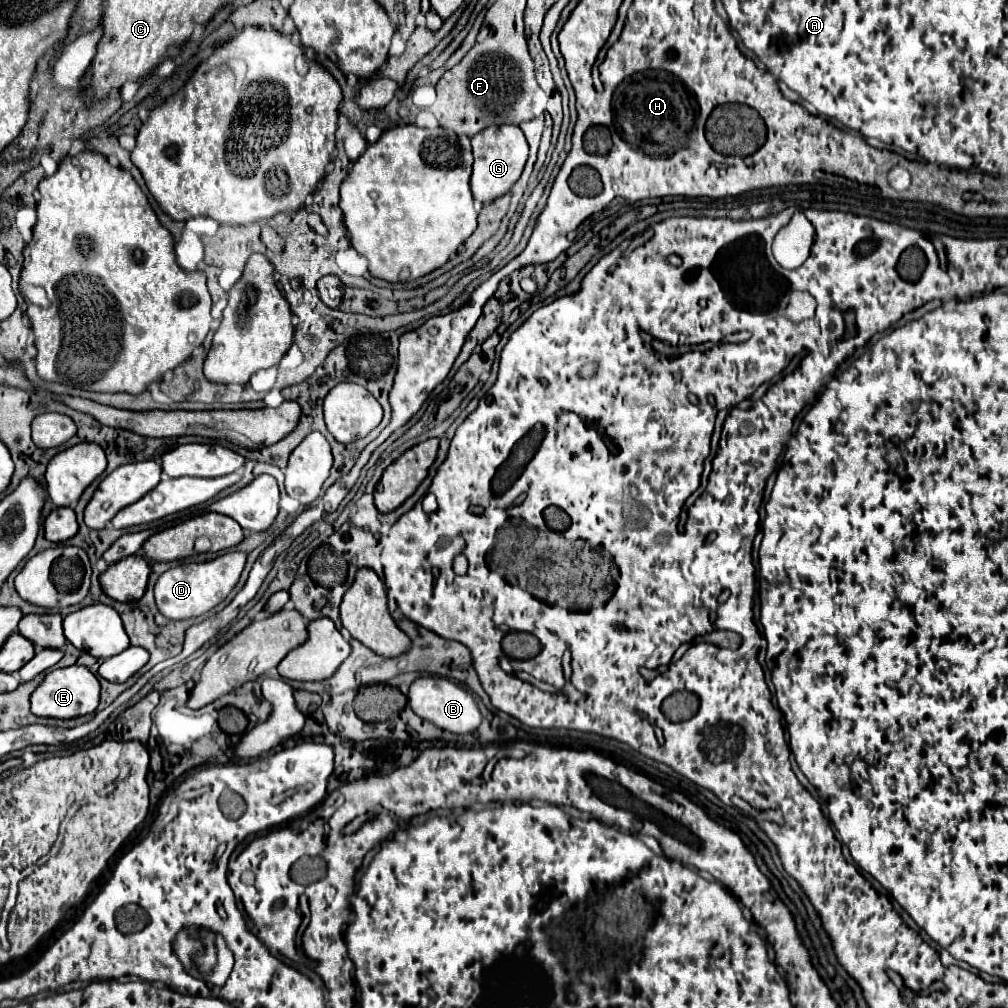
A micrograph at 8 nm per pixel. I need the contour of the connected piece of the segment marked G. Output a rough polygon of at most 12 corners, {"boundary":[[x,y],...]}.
{"boundary":[[519,126],[471,138],[471,192],[481,204],[519,180],[529,146]]}

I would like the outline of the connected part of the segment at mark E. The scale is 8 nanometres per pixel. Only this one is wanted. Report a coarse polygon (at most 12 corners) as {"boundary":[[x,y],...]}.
{"boundary":[[85,666],[53,670],[31,694],[39,718],[75,718],[99,706]]}

